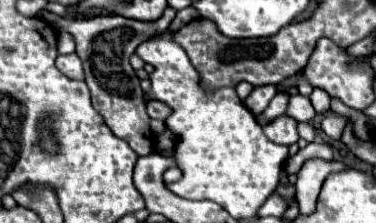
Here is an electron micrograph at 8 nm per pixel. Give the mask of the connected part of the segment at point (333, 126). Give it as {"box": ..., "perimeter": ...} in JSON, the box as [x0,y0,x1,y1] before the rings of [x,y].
{"box":[321,112,347,141],"perimeter":[[[327,112],[324,115],[324,118],[321,122],[321,128],[330,139],[334,139],[334,141],[340,141],[340,137],[342,137],[342,131],[344,131],[344,127],[346,127],[347,118],[337,115],[334,112]]]}

